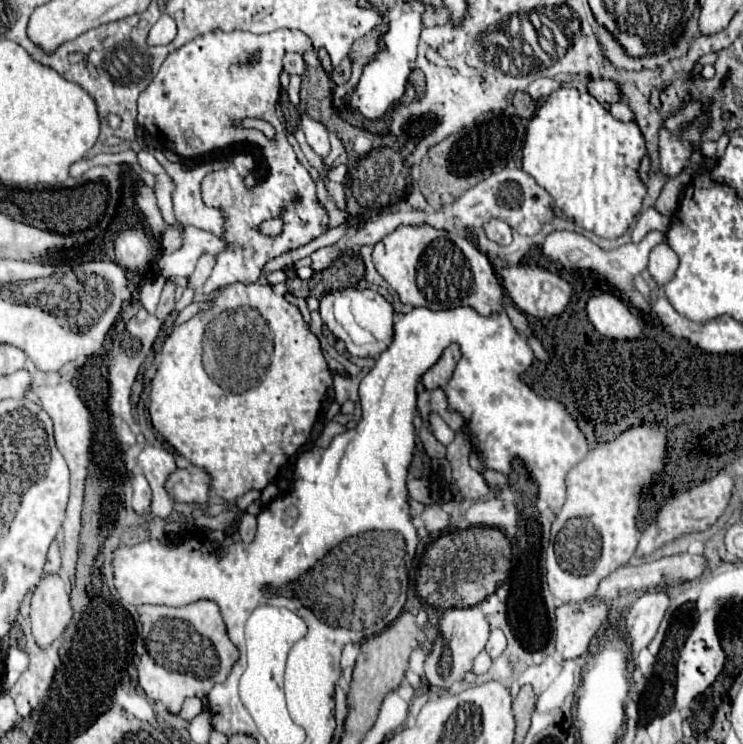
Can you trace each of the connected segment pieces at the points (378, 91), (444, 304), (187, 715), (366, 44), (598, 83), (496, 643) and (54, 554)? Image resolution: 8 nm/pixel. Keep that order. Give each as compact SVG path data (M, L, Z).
M412 9L412 11L404 13L404 17L392 17L390 31L384 37L388 47L384 51L380 51L372 63L368 63L364 67L360 83L358 83L356 91L350 95L350 99L348 99L348 103L354 109L358 109L366 119L382 117L404 95L408 75L410 75L412 67L414 67L416 45L418 45L420 31L422 31L422 13L418 9Z
M402 225L376 245L372 259L376 271L398 293L404 305L426 307L434 311L466 305L486 317L504 311L502 303L508 297L490 259L464 237L452 237L446 231L438 231L428 225Z
M192 697L192 699L186 699L186 701L182 703L182 709L180 709L178 717L186 719L186 721L192 721L200 711L202 711L202 701L196 699L196 697Z
M382 25L382 27L378 27L378 29L370 31L368 35L364 35L362 39L358 39L358 41L352 45L352 49L350 49L350 55L352 55L352 73L356 73L356 65L358 65L358 63L364 65L366 61L370 61L370 57L374 57L374 53L378 51L378 45L376 45L378 35L384 33L384 31L386 31L386 27Z
M588 79L586 81L586 89L600 103L616 103L616 101L620 101L618 85L612 83L612 81L606 81L606 79Z
M492 629L492 631L490 631L490 639L488 639L484 651L494 659L494 657L498 657L498 655L504 651L504 647L506 647L506 637L504 637L504 633L502 633L500 629Z
M54 541L44 565L44 573L58 573L58 569L60 569L60 551L58 551L58 543Z

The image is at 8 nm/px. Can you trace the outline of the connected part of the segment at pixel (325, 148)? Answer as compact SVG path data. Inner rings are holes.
M306 111L300 113L300 127L306 135L306 141L310 143L310 147L320 155L326 157L330 151L330 141L328 141L328 129L324 123L312 119Z

